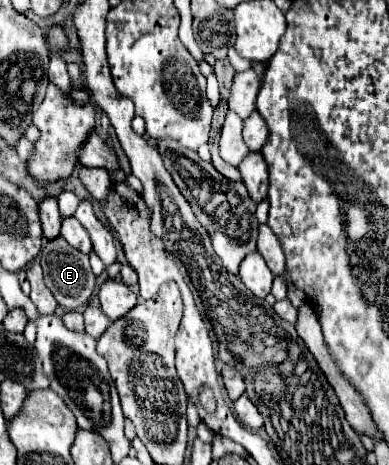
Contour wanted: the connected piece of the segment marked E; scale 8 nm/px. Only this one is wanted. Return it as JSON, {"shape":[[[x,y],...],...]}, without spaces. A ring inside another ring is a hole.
{"shape":[[[57,237],[53,241],[47,241],[45,249],[41,249],[39,261],[43,267],[45,283],[61,307],[65,307],[67,311],[75,311],[75,309],[79,309],[79,305],[89,301],[89,297],[95,289],[95,275],[89,265],[89,255],[79,253],[63,237]]]}

